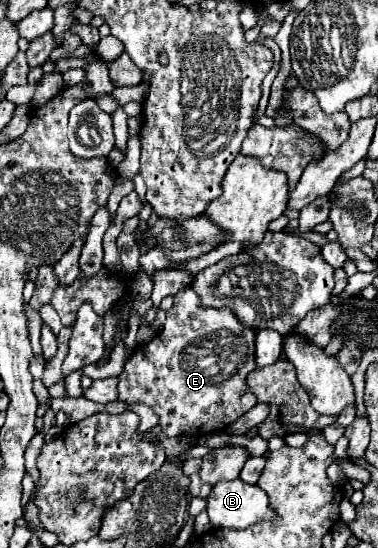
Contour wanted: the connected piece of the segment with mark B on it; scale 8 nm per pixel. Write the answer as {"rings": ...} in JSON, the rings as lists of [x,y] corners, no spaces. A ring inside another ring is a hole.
{"rings":[[[241,479],[235,481],[221,481],[213,485],[207,497],[207,513],[213,527],[227,527],[227,529],[247,529],[263,521],[275,521],[277,513],[269,505],[269,497],[257,485],[249,485]]]}

